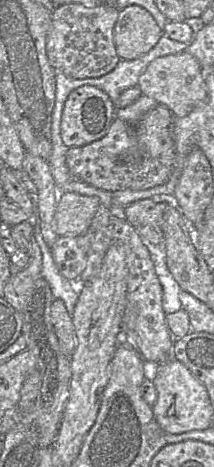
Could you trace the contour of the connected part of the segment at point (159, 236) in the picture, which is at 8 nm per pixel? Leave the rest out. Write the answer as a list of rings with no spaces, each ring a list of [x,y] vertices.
[[[152,199],[139,200],[124,208],[124,217],[144,241],[163,245],[162,221],[165,205],[166,203]]]

